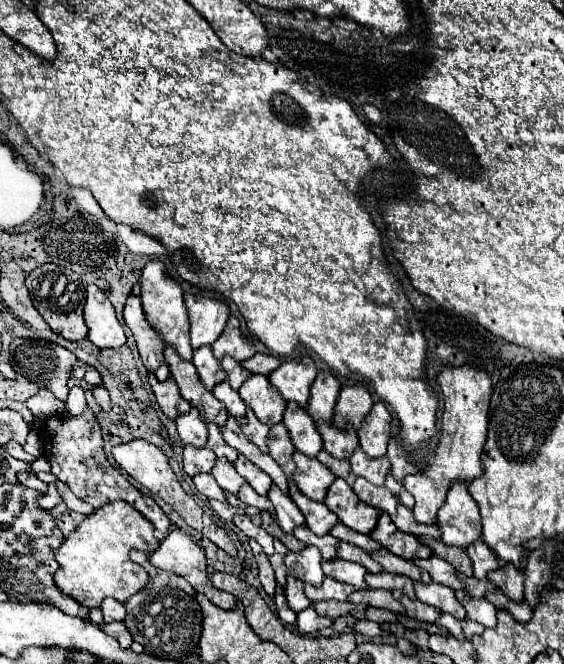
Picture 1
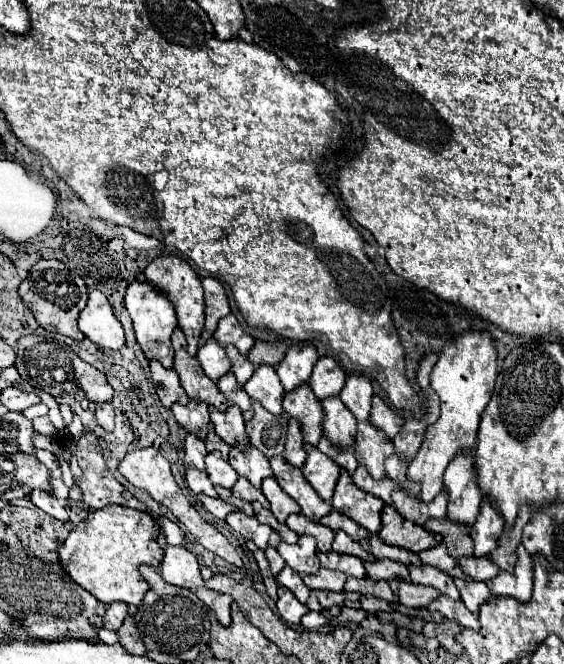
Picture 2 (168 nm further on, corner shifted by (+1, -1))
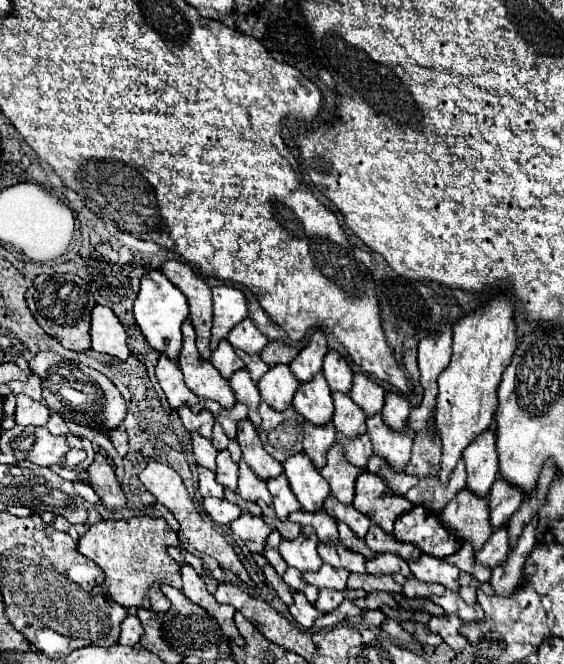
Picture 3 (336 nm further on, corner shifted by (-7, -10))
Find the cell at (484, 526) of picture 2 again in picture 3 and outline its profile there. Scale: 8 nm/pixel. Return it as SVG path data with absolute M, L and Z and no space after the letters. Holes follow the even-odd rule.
M497 478L493 482L491 494L489 494L489 510L491 510L491 526L499 528L509 522L513 512L521 506L523 494L517 490L517 486L509 486L505 478Z

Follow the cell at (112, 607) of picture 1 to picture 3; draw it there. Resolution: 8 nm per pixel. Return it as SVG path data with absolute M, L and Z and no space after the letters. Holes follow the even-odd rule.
M129 614L123 624L121 624L121 638L119 638L119 644L125 644L125 646L135 646L139 642L143 634L143 626L139 622L139 618L135 614Z

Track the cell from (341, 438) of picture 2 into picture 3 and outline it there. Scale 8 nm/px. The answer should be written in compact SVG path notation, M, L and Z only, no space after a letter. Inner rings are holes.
M333 394L333 402L335 402L333 424L337 432L343 432L347 438L365 434L367 414L349 398L349 394Z

